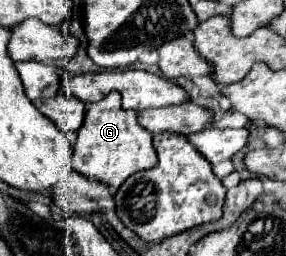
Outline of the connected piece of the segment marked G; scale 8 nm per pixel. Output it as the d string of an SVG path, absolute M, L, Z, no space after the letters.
M117 91L109 93L105 99L87 105L85 121L77 131L77 141L73 147L73 171L81 173L87 179L119 189L121 183L145 169L157 165L157 155L153 149L153 135L137 123L135 111L121 111L121 95Z

